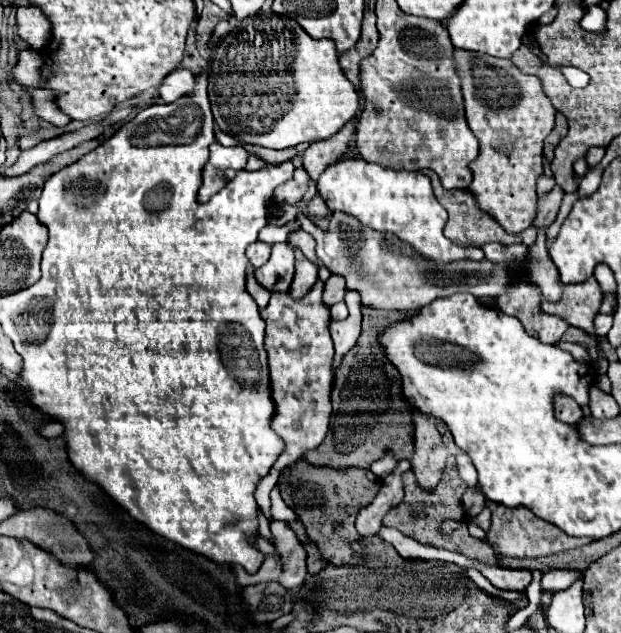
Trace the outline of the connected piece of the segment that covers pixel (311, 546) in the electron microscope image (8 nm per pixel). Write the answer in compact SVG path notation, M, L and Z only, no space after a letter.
M311 539L303 547L307 549L307 571L311 575L317 575L321 569L325 569L329 565L325 559L321 559L321 555L319 555L319 551Z

